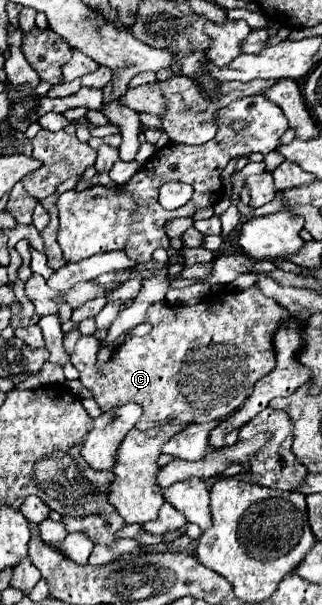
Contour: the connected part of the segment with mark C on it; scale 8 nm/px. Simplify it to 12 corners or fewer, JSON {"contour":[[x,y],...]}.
{"contour":[[256,286],[156,302],[80,374],[138,430],[224,420],[276,366],[288,310]]}

